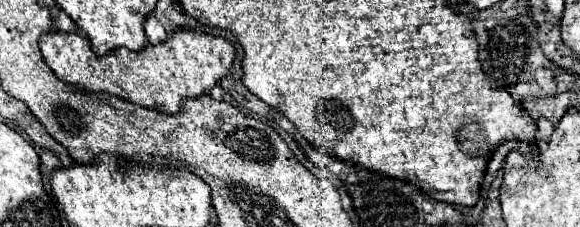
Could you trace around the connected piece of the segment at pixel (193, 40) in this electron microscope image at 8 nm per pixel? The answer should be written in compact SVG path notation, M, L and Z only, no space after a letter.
M51 30L47 34L43 34L39 38L39 48L41 54L45 58L45 62L49 64L49 68L63 80L69 84L77 84L83 86L85 90L103 90L109 92L113 96L125 98L129 102L141 104L145 108L155 108L167 114L175 114L181 110L181 102L185 98L195 98L195 96L203 96L209 94L209 90L229 72L233 58L235 58L235 48L229 40L221 38L221 36L213 36L213 34L203 34L197 30L173 30L173 34L159 44L151 44L147 42L145 50L125 50L125 48L117 48L111 50L105 56L97 56L91 50L89 38L77 34L77 32L61 32L61 30Z

